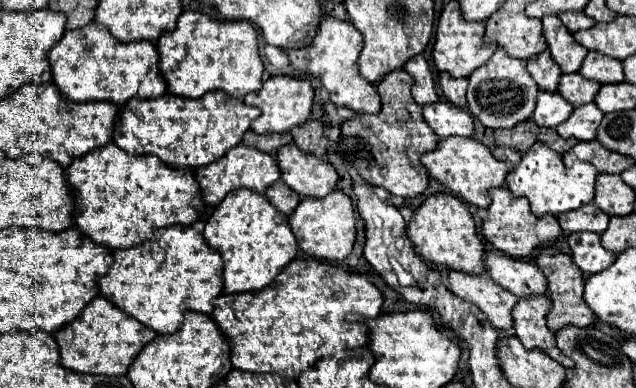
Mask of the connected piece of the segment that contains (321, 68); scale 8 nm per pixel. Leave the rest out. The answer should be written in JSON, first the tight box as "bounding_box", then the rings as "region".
{"bounding_box":[283,16,381,114],"region":[[[323,16],[315,30],[315,38],[311,40],[309,46],[303,48],[285,48],[283,52],[287,54],[291,66],[305,76],[315,76],[319,78],[321,86],[329,92],[329,100],[335,106],[347,106],[359,114],[375,114],[381,108],[381,100],[373,84],[363,80],[359,76],[357,68],[357,56],[361,48],[361,34],[351,22],[343,22],[333,16]]]}

